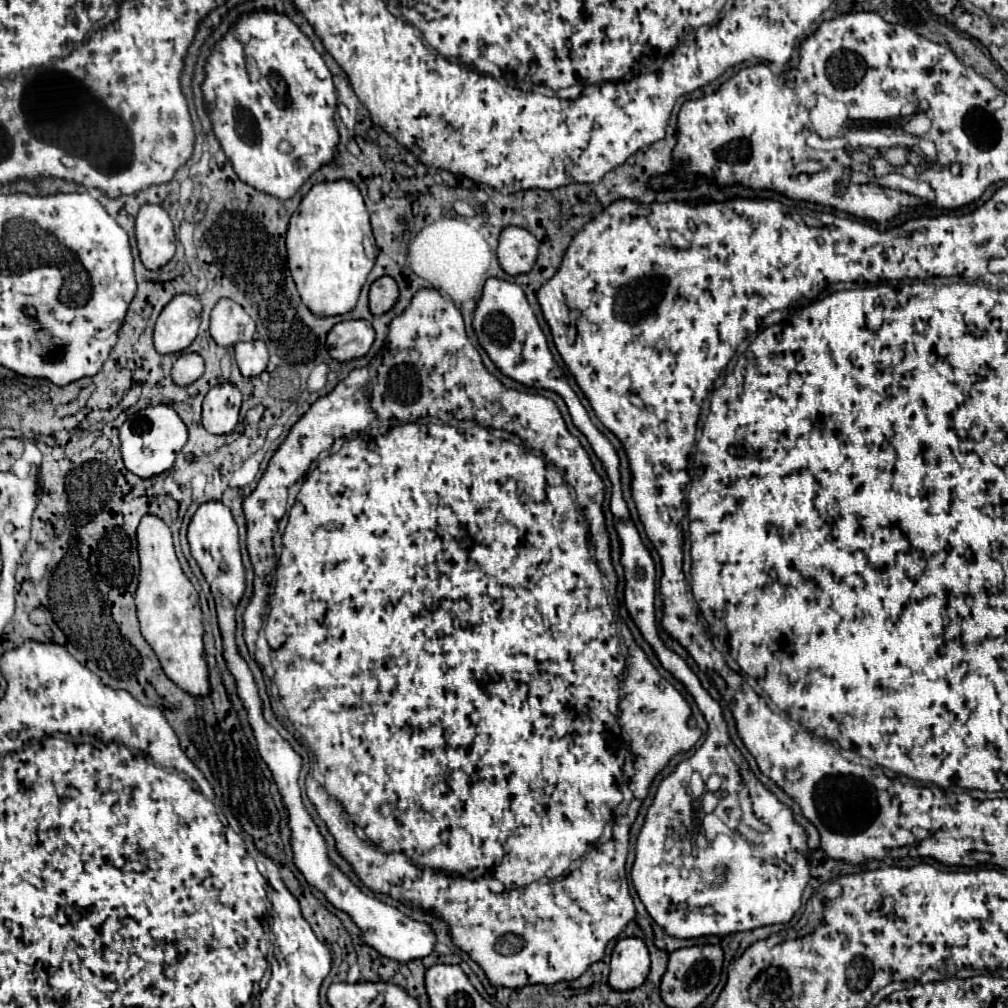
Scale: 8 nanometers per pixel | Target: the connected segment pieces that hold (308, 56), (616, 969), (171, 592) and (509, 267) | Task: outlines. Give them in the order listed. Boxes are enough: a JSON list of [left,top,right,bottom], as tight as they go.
[[202,12,340,200],[608,936,650,990],[136,516,212,696],[498,226,538,274]]

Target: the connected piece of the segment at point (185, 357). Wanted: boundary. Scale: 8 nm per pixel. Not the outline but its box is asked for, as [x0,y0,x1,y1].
[172,354,204,386]

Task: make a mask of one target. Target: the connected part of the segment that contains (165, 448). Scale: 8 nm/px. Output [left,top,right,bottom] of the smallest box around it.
[120,404,186,478]

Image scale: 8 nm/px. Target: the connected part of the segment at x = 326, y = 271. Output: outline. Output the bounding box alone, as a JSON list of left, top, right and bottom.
[286,180,374,316]

